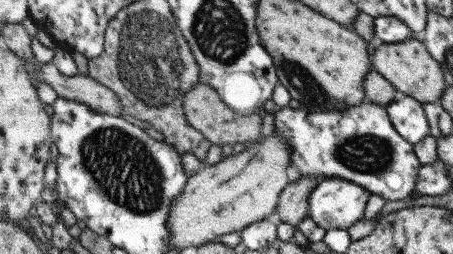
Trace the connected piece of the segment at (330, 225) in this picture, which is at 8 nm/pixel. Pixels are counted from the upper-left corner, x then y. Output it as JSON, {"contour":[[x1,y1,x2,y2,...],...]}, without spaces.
{"contour":[[338,178,321,179,307,199,307,216,323,229,344,229,363,218,370,192]]}

